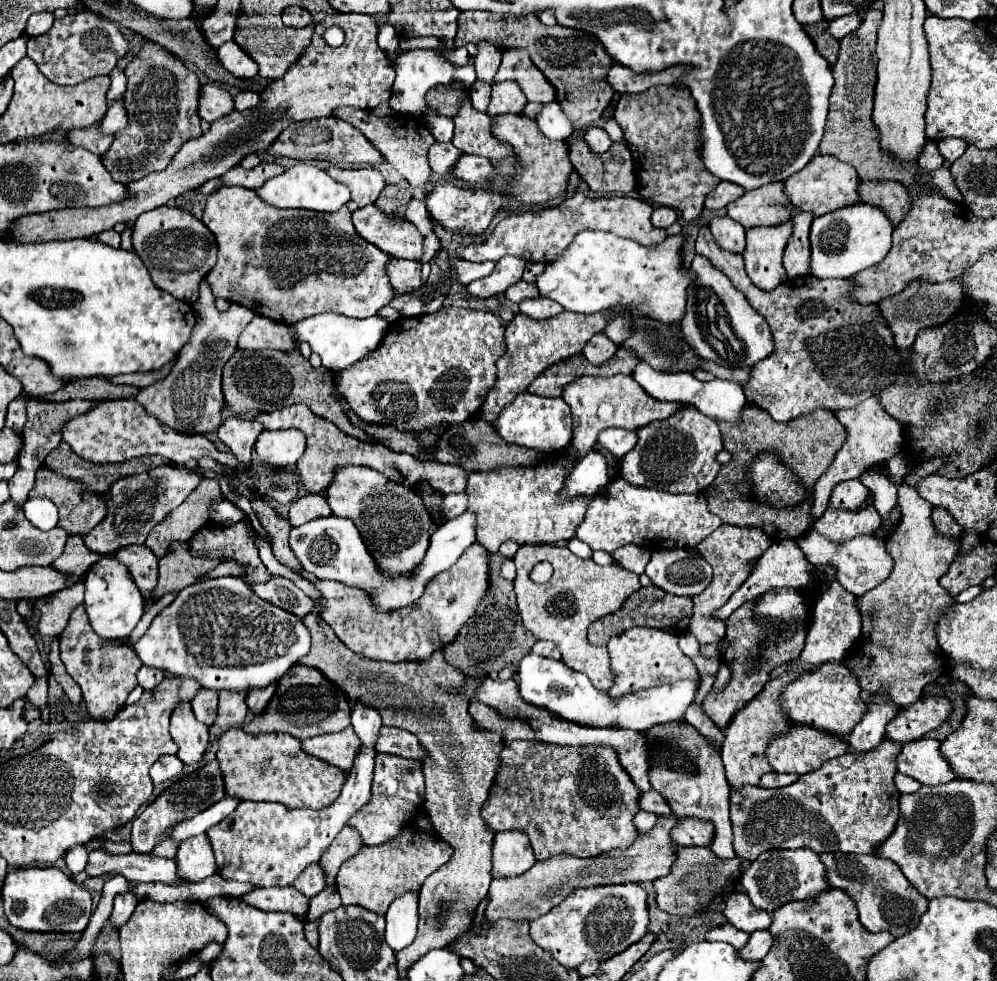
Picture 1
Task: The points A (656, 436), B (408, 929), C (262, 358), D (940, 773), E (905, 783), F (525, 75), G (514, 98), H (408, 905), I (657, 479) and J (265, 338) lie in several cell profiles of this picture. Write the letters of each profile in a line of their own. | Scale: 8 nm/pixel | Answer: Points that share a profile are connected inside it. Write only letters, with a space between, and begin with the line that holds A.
A I
B H
C
D
E
F
G
J

